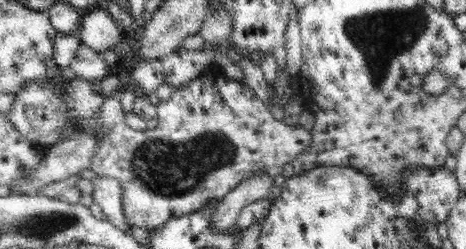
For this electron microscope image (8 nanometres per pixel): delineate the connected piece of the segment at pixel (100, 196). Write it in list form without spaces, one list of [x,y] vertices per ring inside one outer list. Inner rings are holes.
[[[97,176],[91,179],[94,184],[93,201],[101,207],[109,223],[119,230],[131,231],[127,218],[123,215],[121,184],[114,177]]]

